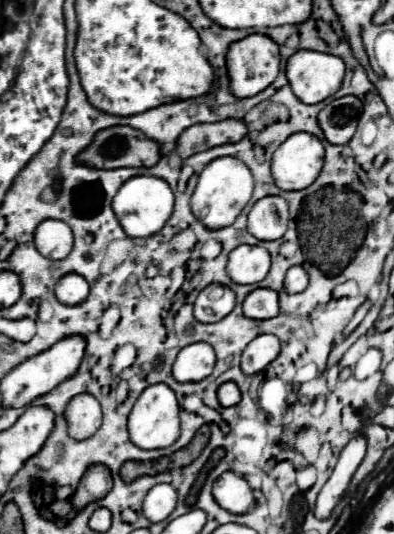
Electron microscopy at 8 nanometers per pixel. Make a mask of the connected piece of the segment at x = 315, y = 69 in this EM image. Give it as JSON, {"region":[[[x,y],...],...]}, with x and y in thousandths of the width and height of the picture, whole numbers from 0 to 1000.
{"region":[[[754,96],[728,114],[728,148],[749,182],[769,193],[810,193],[845,178],[876,140],[871,114],[835,99]]]}

